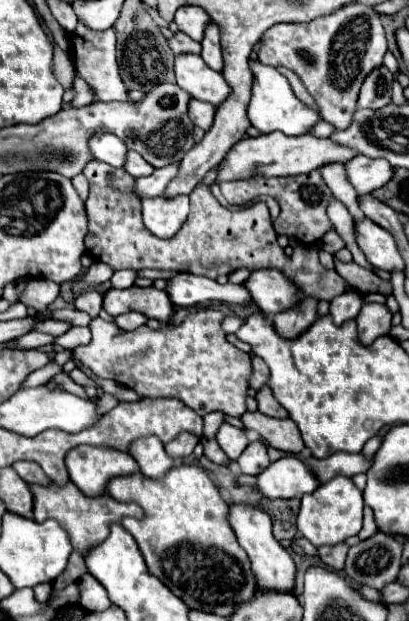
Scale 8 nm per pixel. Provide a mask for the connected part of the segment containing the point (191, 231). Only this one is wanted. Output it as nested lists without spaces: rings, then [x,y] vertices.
[[[91,160],[83,174],[87,176],[89,180],[89,198],[85,202],[85,208],[87,208],[87,222],[89,222],[89,234],[85,238],[85,246],[87,246],[87,252],[97,260],[97,262],[105,262],[109,266],[113,266],[115,270],[143,270],[143,268],[159,268],[159,270],[175,270],[175,272],[191,272],[191,274],[197,274],[197,276],[207,276],[207,278],[217,278],[219,274],[231,274],[239,268],[253,268],[253,270],[259,270],[259,268],[277,268],[281,270],[287,278],[291,278],[297,288],[301,288],[301,292],[305,292],[307,296],[313,296],[317,300],[327,300],[331,302],[335,296],[351,290],[351,286],[335,272],[335,270],[327,270],[321,266],[319,258],[317,258],[317,248],[315,246],[295,246],[295,252],[291,258],[287,258],[283,254],[283,248],[277,244],[277,234],[271,226],[271,216],[269,216],[269,210],[263,202],[259,204],[253,204],[249,208],[243,208],[243,210],[227,210],[223,208],[211,194],[209,186],[205,184],[199,184],[193,192],[191,192],[191,214],[187,218],[187,222],[183,224],[183,228],[175,234],[175,238],[171,240],[161,240],[161,238],[155,238],[145,226],[143,226],[143,220],[141,220],[141,202],[135,198],[135,196],[129,196],[129,190],[131,186],[135,184],[135,178],[129,176],[125,170],[121,168],[113,168],[113,166],[107,166],[105,162],[99,162],[99,160]]]

